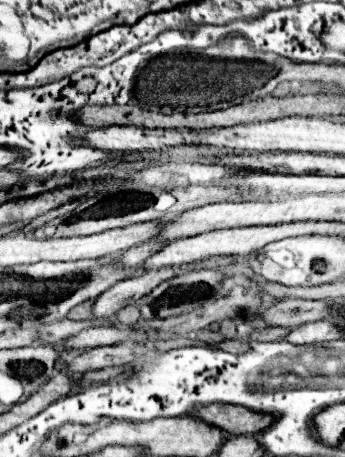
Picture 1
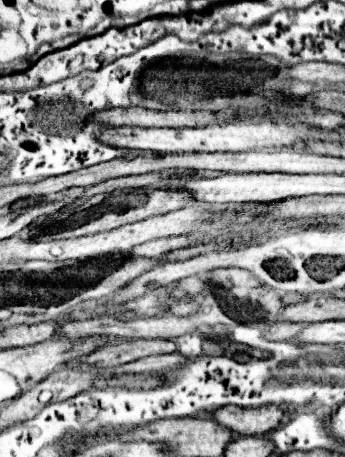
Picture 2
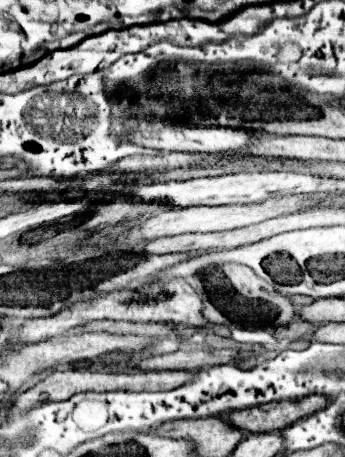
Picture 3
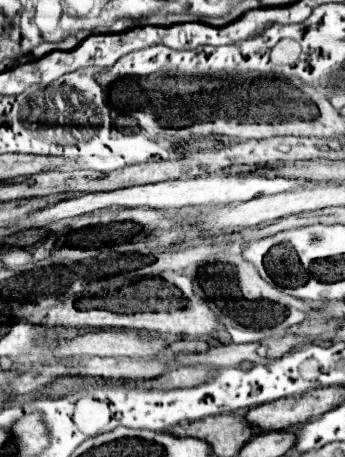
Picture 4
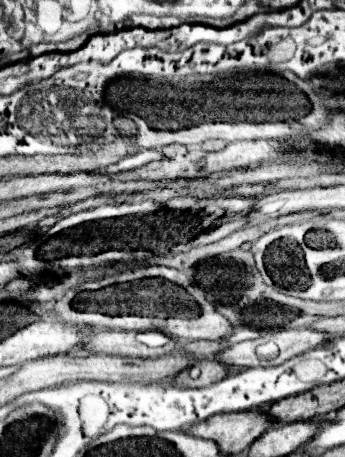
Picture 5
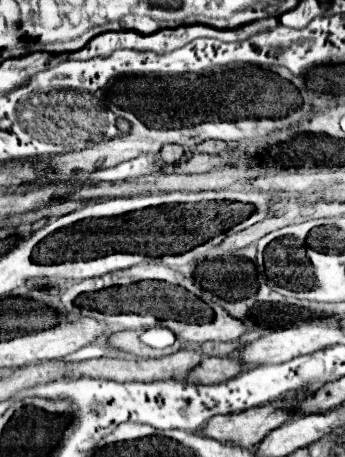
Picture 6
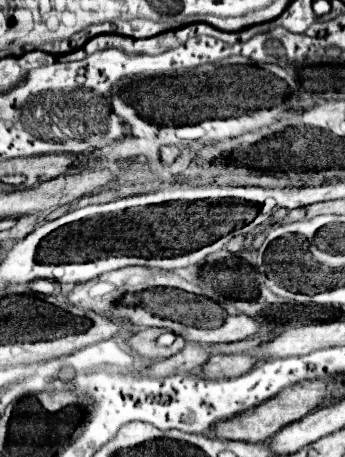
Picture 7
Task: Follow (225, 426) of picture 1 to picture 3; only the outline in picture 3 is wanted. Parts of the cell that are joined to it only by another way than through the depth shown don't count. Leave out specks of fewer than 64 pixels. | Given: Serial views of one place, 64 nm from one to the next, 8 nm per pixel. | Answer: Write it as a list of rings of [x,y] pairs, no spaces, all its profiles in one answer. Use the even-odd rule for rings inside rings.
[[[310,394],[300,400],[282,400],[260,404],[254,408],[234,410],[228,414],[230,424],[244,432],[274,432],[282,430],[322,408],[328,406],[328,398],[324,394]]]

